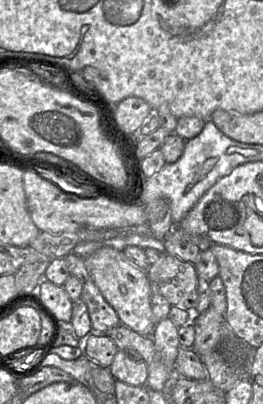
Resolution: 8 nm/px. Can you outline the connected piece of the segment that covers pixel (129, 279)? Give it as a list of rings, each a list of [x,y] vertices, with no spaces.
[[[103,246],[84,258],[91,278],[99,288],[105,300],[114,308],[120,324],[127,326],[144,337],[152,337],[156,327],[151,297],[153,291],[146,271],[134,266],[119,250],[112,246]]]

